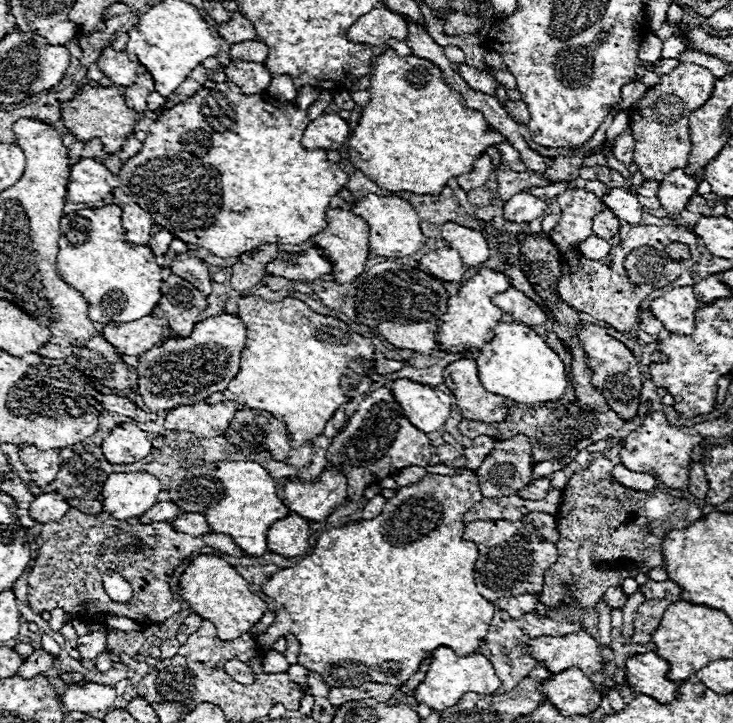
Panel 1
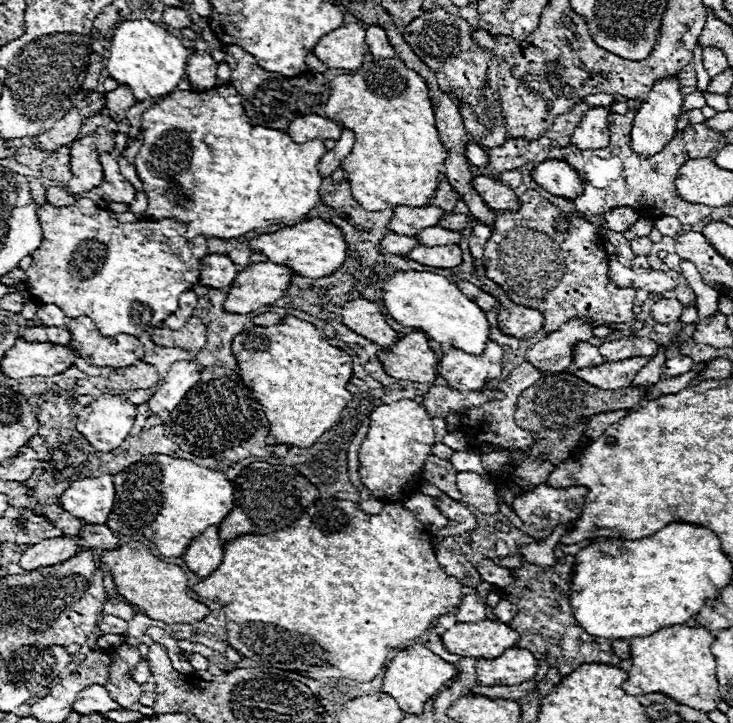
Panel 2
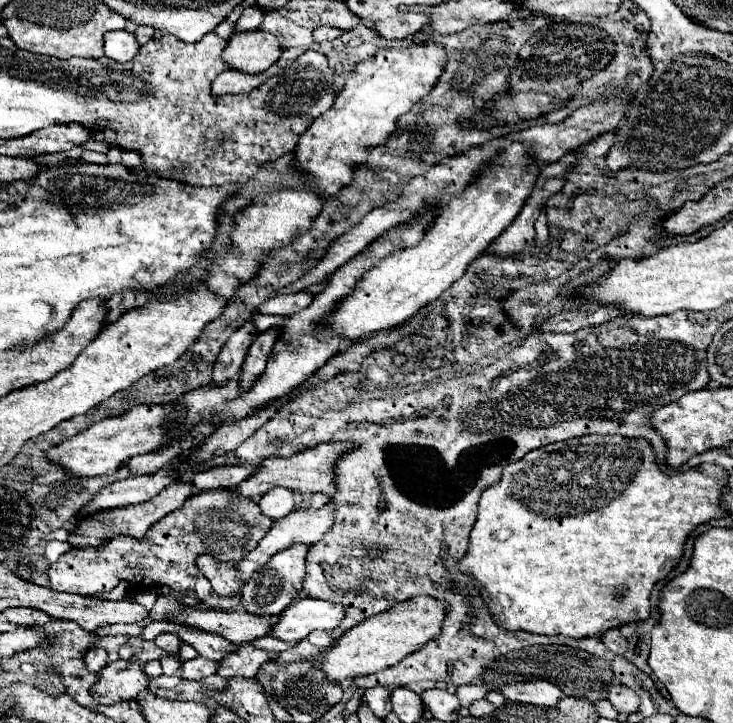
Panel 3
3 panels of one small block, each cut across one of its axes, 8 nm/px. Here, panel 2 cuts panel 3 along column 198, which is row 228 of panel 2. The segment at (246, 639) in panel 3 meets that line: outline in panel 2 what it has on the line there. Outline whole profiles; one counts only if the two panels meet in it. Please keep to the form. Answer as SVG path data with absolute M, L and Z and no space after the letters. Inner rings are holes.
M614 208L602 216L606 220L606 226L614 232L626 232L640 216L632 208Z

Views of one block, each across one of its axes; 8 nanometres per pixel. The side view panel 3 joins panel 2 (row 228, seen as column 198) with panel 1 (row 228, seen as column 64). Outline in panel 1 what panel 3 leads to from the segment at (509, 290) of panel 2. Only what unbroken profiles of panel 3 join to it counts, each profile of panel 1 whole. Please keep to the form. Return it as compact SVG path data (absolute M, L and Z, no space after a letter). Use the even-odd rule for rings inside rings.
M568 188L564 194L560 194L558 198L558 204L560 204L560 222L558 226L552 230L550 234L550 240L552 244L560 250L560 258L562 258L562 278L558 282L558 294L562 300L566 300L566 304L570 304L574 310L578 312L586 312L598 320L604 320L608 322L612 328L620 330L620 332L632 332L638 328L638 317L640 302L642 302L642 294L650 294L652 290L656 288L664 288L668 284L672 284L684 270L692 268L700 258L700 250L698 250L698 236L694 234L694 230L686 230L684 226L632 226L632 224L626 224L622 222L622 242L620 246L614 246L610 250L610 254L604 258L604 260L588 260L582 256L582 252L578 250L578 244L584 242L586 238L593 235L593 218L596 214L603 210L604 205L601 200L594 196L592 192L588 190L578 190L578 188ZM672 240L682 240L690 246L690 252L692 252L692 258L686 260L686 262L672 262L668 258L664 258L664 248L666 244L670 244ZM638 246L650 246L650 248L656 248L658 254L662 256L662 266L664 266L664 272L658 280L652 280L648 284L640 284L640 286L634 286L630 284L630 278L628 278L628 272L624 268L624 260L626 256L638 248ZM624 298L626 304L638 304L638 306L626 306L624 308Z

